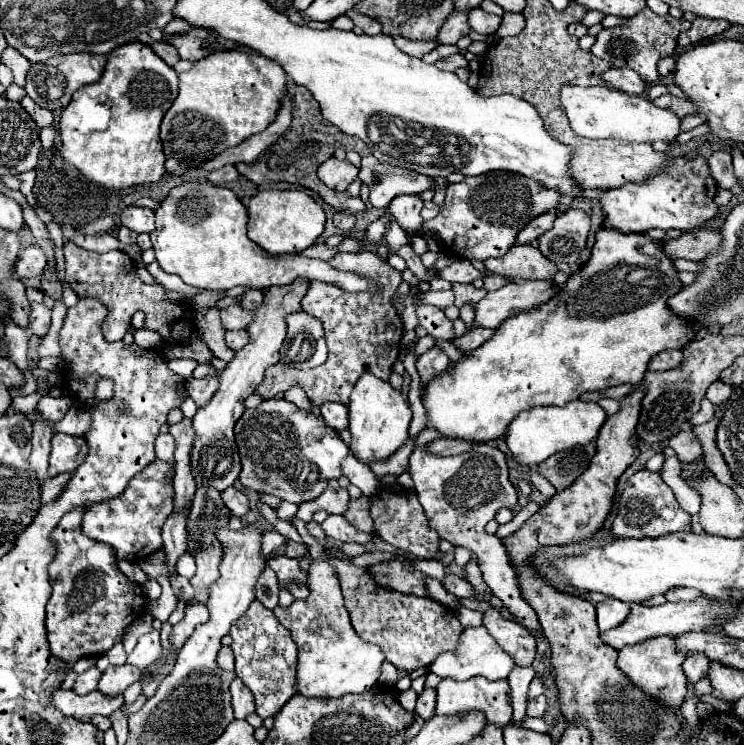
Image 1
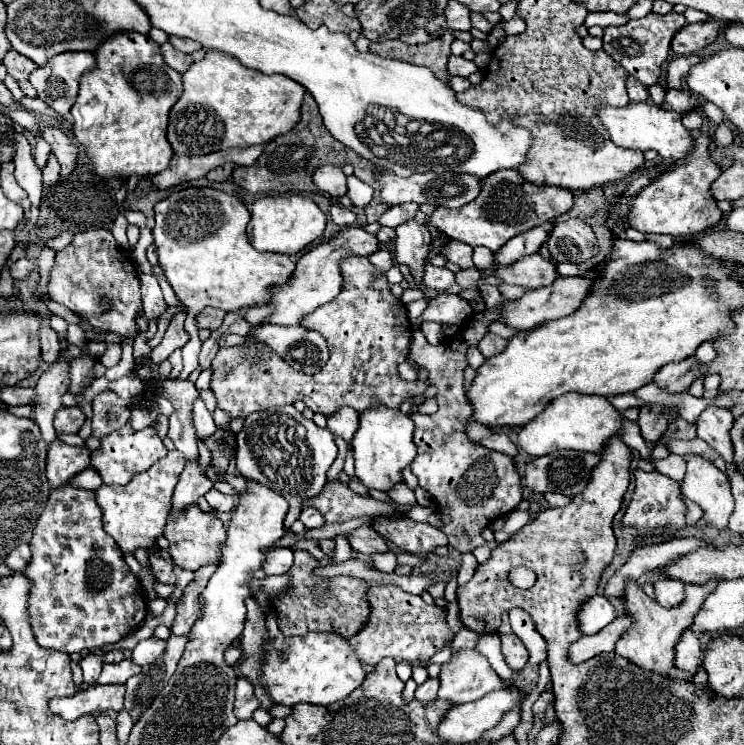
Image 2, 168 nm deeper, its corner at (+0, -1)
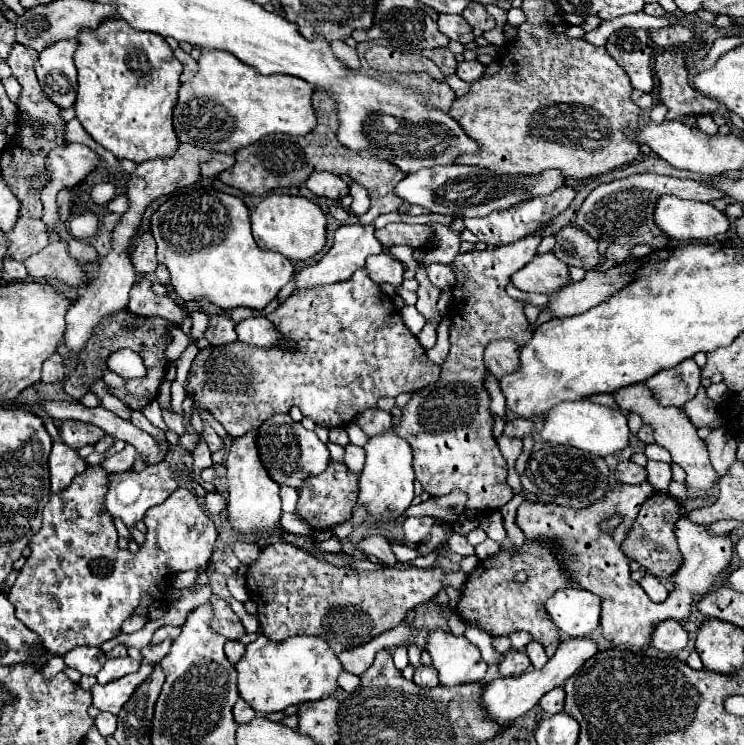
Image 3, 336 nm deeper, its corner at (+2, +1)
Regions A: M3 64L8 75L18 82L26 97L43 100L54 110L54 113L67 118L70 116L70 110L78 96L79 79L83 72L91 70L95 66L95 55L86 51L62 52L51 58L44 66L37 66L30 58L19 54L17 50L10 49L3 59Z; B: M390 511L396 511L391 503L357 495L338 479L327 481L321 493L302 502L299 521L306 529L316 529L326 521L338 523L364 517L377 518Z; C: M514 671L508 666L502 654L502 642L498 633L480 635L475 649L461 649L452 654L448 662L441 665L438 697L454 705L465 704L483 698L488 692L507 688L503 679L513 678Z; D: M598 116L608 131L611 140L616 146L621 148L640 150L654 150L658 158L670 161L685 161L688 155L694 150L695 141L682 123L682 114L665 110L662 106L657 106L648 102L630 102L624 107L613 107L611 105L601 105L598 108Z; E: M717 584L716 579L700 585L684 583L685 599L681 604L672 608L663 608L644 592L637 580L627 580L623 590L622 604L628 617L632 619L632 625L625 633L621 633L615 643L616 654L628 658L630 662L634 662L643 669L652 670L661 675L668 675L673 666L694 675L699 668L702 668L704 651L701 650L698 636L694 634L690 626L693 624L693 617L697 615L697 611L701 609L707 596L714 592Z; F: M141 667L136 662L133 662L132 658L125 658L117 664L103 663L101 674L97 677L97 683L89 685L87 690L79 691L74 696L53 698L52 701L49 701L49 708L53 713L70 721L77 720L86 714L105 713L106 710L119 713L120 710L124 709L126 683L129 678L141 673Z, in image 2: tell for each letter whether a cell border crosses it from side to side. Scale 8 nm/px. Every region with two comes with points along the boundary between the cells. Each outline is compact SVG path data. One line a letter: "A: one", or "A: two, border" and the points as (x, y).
A: two, border (38, 66), (28, 78), (38, 97)
B: two, border (301, 509), (311, 506), (326, 520)
C: two, border (475, 648), (488, 663), (502, 679)
D: one
E: two, border (689, 629), (678, 638), (673, 647), (674, 665)
F: two, border (97, 683), (111, 684), (125, 684)

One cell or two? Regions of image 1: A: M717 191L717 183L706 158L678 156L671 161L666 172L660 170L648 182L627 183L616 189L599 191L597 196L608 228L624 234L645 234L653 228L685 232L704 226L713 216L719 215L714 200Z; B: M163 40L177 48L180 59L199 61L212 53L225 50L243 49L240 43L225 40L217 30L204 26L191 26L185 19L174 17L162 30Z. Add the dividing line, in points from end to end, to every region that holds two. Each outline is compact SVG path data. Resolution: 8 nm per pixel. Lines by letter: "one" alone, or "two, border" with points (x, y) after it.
A: one
B: two, border (191, 26), (184, 32), (176, 34), (166, 33), (164, 35)

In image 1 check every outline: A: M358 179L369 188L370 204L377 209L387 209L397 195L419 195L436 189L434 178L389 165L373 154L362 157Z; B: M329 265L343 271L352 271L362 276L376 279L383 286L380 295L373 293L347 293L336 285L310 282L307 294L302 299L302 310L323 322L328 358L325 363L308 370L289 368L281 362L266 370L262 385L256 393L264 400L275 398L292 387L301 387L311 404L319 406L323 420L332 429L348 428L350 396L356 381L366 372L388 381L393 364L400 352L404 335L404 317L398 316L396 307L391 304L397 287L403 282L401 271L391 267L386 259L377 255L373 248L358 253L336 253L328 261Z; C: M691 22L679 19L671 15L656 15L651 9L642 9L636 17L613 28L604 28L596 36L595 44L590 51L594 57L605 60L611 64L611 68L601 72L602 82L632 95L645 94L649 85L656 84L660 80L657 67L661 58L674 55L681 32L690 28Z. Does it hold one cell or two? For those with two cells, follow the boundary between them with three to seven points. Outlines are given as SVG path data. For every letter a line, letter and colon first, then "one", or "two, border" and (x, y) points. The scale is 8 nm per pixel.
A: one
B: two, border (346, 405), (338, 401), (325, 401), (319, 406)
C: two, border (611, 66), (628, 66), (632, 68), (648, 85)

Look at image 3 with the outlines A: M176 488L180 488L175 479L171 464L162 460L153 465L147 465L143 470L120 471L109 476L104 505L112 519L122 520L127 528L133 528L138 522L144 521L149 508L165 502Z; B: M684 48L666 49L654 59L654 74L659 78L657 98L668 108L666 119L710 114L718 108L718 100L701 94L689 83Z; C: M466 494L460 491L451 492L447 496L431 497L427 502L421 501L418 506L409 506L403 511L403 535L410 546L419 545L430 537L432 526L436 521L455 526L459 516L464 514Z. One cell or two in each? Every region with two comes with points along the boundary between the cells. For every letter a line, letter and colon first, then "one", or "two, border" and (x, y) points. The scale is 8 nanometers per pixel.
A: one
B: one
C: two, border (405, 518), (411, 516), (430, 516), (436, 520)

